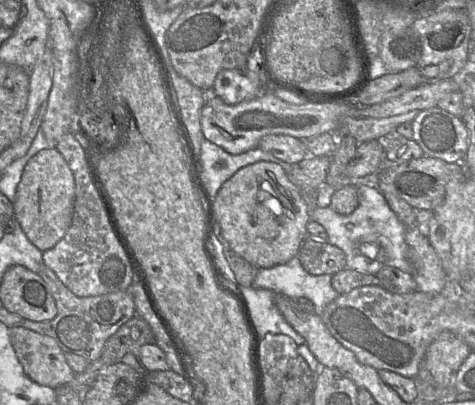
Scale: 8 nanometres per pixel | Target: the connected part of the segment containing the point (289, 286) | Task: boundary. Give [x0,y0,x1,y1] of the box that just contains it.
[251,256,340,316]

